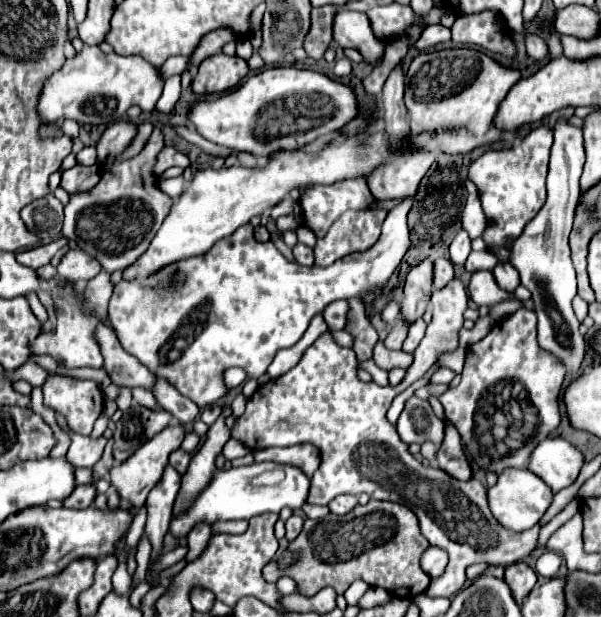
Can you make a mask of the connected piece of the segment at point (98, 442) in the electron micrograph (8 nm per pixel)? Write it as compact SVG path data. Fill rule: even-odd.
M55 413L55 419L57 419L57 425L69 435L71 439L71 445L69 445L69 451L67 451L67 459L75 465L75 467L93 467L101 455L103 455L103 449L105 449L105 443L107 439L105 437L85 437L85 435L77 435L69 429L67 421Z

